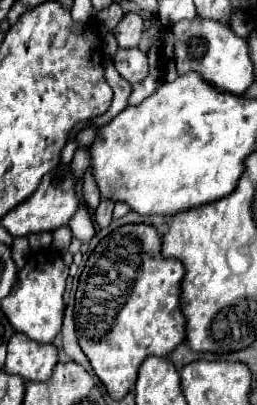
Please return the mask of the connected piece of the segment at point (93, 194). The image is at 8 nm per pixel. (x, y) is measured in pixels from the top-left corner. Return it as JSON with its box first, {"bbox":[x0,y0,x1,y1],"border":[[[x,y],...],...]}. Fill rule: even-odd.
{"bbox":[82,167,100,210],"border":[[[89,167],[84,174],[82,195],[84,202],[92,210],[96,210],[100,203],[100,193]]]}

